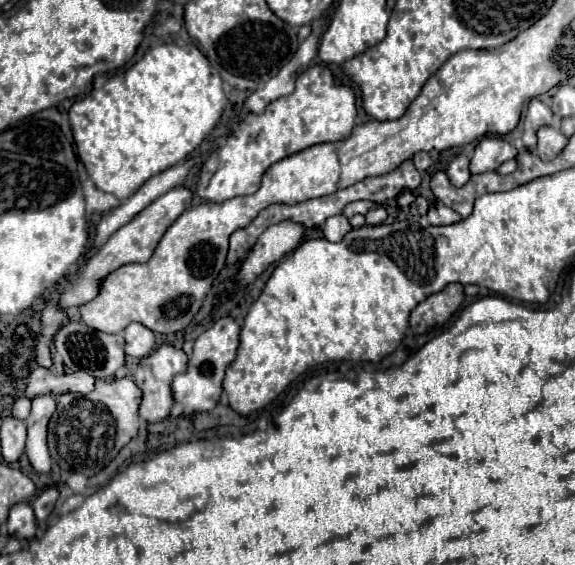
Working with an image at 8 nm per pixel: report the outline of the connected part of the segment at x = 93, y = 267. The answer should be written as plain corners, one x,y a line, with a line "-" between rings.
177,186
171,188
167,194
159,196
157,200
153,200
145,210
141,210
129,224
125,224
123,228
119,228
107,242
105,246
91,258
87,260
87,266
83,268
83,272
79,274
79,278
75,280
75,284
61,296
61,306
63,308
73,308
73,306
81,306
89,300
93,300
99,292
99,282
113,270
117,270
123,264
129,262
147,262
155,250
155,246
159,244
159,240
163,238
165,230
189,208
193,200
193,192
185,186

